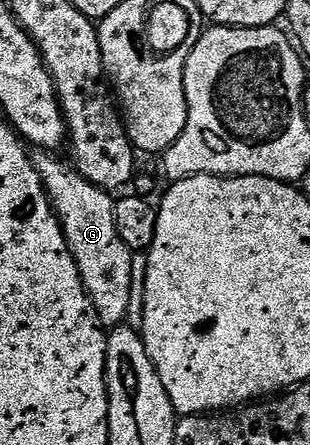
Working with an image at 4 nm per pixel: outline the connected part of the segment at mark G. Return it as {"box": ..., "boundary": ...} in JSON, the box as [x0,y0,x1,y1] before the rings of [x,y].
{"box":[33,148,133,327],"boundary":[[[34,148],[33,165],[43,179],[43,187],[49,196],[57,218],[61,220],[67,247],[79,267],[79,275],[89,292],[91,303],[100,315],[102,324],[116,327],[128,317],[129,304],[133,301],[133,250],[119,239],[115,227],[115,197],[108,189],[95,187],[68,160],[56,152]]]}

